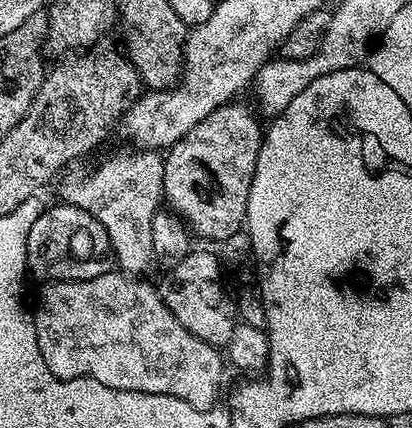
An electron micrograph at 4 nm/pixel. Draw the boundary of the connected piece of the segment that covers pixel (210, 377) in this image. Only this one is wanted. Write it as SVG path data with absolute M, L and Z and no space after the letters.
M115 269L104 273L100 277L91 279L71 279L69 281L50 281L38 295L38 308L33 308L34 324L36 325L36 337L40 345L40 353L48 365L48 369L58 379L95 379L100 385L108 385L117 391L135 391L136 393L156 393L157 395L171 395L188 401L188 405L209 409L219 402L218 390L222 387L222 363L224 367L224 355L217 346L205 343L200 337L194 336L176 319L169 311L159 295L159 288L153 283L145 283L145 278L135 277L129 273L123 273Z

